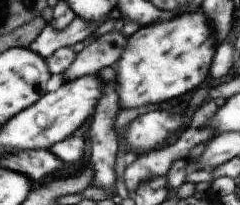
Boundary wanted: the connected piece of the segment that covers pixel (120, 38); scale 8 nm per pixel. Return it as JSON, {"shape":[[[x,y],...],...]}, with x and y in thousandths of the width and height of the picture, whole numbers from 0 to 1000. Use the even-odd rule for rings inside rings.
{"shape":[[[467,146],[396,200],[363,205],[354,234],[321,259],[308,307],[254,361],[217,361],[196,429],[229,449],[267,400],[300,395],[350,366],[392,366],[438,327],[479,327],[508,249],[533,210],[533,180],[508,151]]]}

